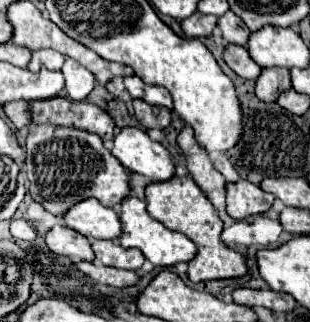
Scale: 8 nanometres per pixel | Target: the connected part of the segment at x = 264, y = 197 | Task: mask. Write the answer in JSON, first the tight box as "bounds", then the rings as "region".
{"bounds":[226,180,274,220],"region":[[[246,180],[226,184],[226,210],[234,220],[248,218],[270,210],[274,196]]]}

